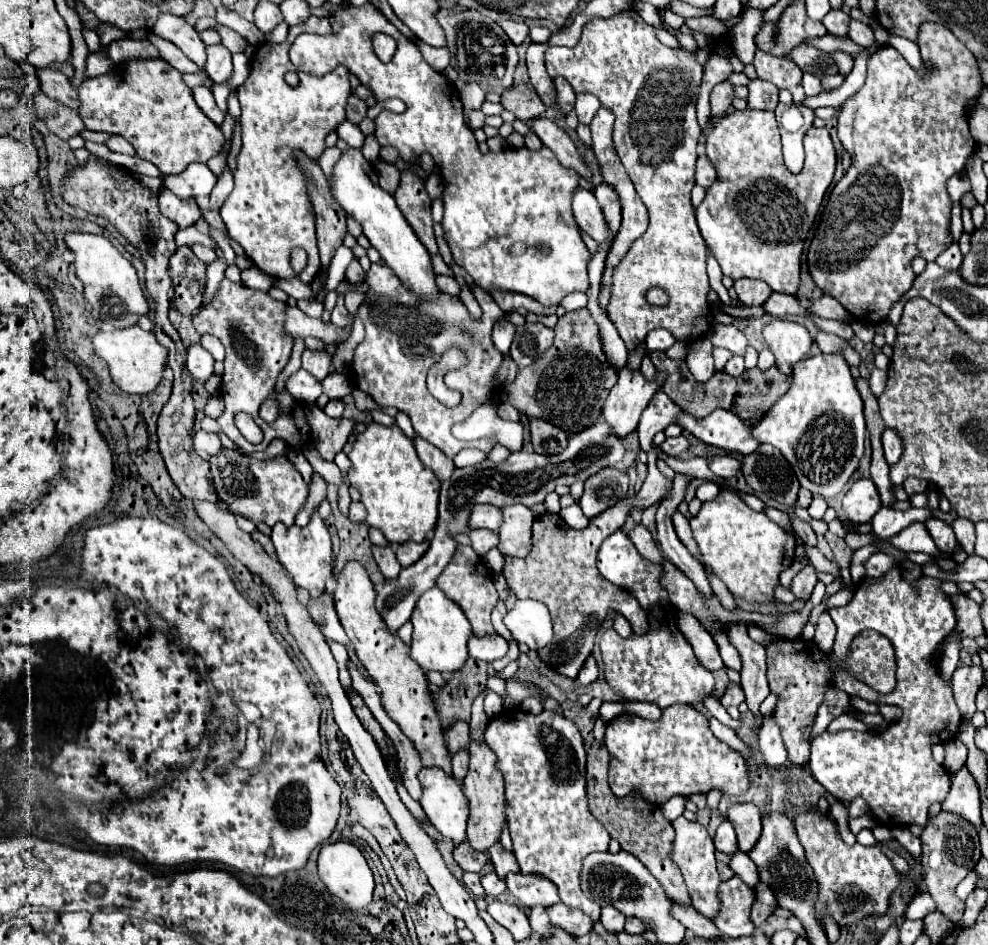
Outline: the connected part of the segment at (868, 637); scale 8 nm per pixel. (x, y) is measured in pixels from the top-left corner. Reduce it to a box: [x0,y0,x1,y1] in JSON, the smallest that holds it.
[847,630,897,694]

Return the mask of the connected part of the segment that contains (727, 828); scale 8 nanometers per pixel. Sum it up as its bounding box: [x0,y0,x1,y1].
[713,820,739,854]

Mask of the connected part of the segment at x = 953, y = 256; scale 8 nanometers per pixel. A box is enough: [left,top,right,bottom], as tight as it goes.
[937,242,963,270]

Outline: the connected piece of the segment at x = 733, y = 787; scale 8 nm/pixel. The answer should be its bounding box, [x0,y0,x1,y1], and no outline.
[605,704,753,805]

